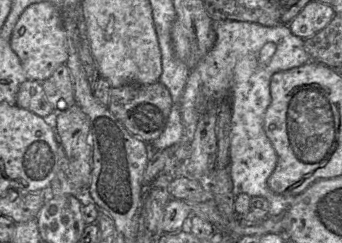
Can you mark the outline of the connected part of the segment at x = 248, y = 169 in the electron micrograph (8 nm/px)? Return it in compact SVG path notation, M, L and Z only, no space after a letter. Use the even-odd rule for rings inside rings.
M219 20L213 21L216 42L210 51L190 71L182 97L179 101L184 137L192 141L200 114L210 104L218 104L228 99L232 107L229 170L235 196L245 193L250 197L261 196L269 203L268 215L283 214L290 207L295 196L280 195L268 187L267 179L277 164L276 152L264 131L264 115L270 105L270 81L273 74L304 65L311 58L304 48L304 39L295 36L288 25L268 27L253 22Z

